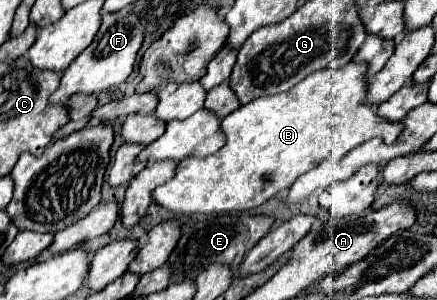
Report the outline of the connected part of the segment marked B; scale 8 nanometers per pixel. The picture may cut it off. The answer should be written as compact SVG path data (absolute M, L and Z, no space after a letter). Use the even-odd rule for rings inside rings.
M351 61L337 69L319 69L285 93L259 97L227 115L221 123L225 147L207 159L183 159L175 177L153 191L153 199L175 213L229 213L263 205L295 179L317 167L327 155L347 155L357 145L381 137L393 143L403 123L387 123L365 103L367 63Z

